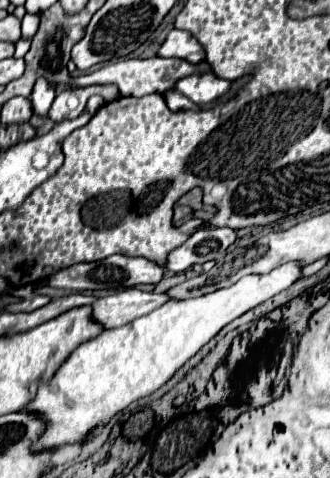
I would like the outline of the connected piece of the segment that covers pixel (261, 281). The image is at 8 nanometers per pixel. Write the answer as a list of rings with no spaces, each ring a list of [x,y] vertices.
[[[290,261],[266,275],[246,275],[230,287],[200,297],[168,301],[168,305],[132,323],[106,329],[98,337],[82,343],[56,371],[52,381],[40,385],[36,399],[26,407],[30,411],[40,411],[50,421],[44,435],[36,441],[34,451],[48,449],[48,445],[52,449],[82,445],[84,437],[90,435],[94,427],[104,425],[106,419],[130,403],[158,391],[224,325],[296,283],[302,277],[302,269],[300,261]]]

